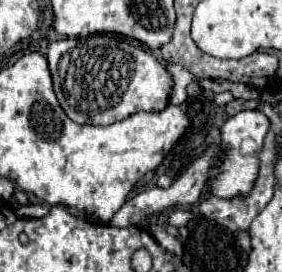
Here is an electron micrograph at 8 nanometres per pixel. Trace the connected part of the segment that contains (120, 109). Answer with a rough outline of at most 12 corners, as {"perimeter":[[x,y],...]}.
{"perimeter":[[119,34],[51,42],[57,100],[77,124],[163,110],[157,58]]}

